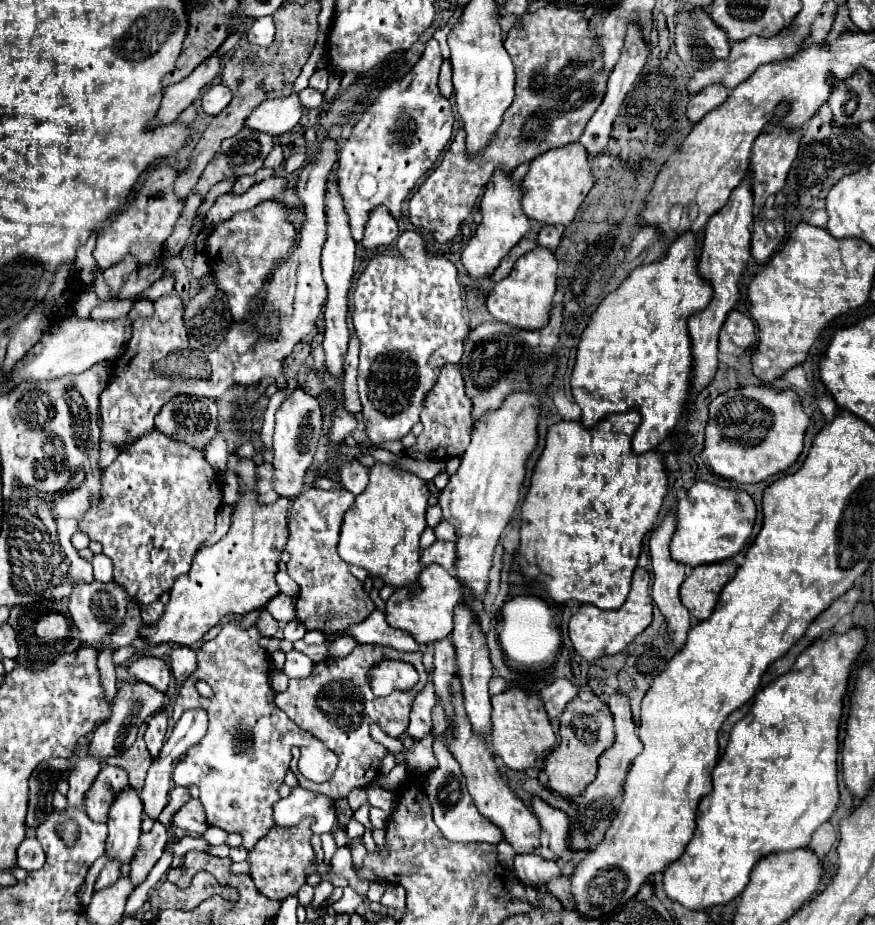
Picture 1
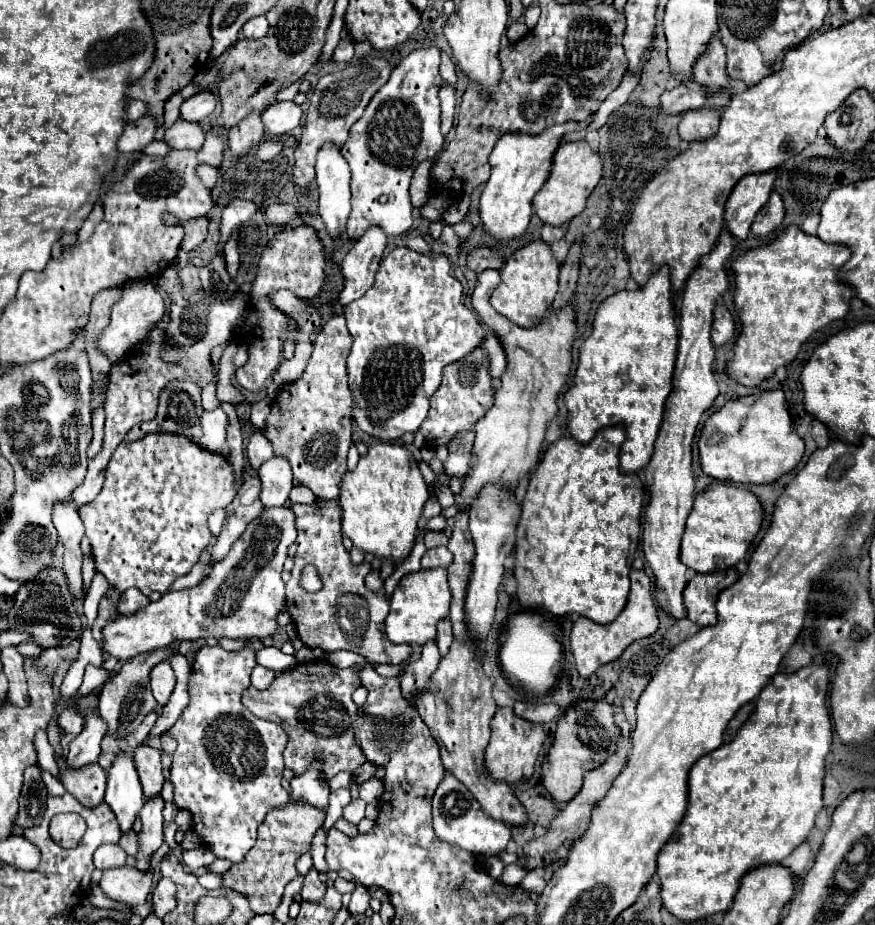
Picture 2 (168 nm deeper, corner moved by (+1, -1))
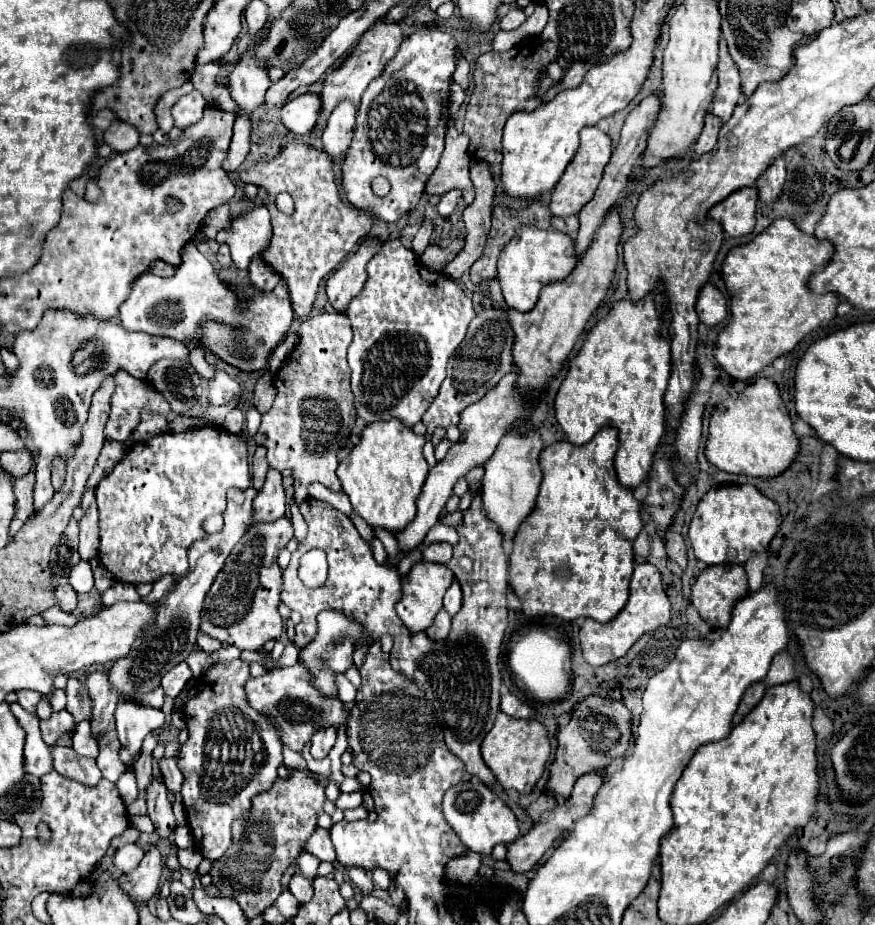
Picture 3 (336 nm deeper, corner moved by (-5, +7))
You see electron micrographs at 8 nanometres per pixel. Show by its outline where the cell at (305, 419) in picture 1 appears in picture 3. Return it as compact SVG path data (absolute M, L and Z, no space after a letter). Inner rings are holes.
M269 469L263 489L253 499L251 525L277 521L285 513L287 513L287 501L285 501L285 489L281 485L281 473L277 469Z

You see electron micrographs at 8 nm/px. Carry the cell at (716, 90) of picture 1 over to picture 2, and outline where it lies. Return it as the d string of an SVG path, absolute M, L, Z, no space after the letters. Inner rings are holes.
M701 107L693 111L685 111L679 123L679 135L683 141L697 141L701 137L715 135L719 127L719 109L717 107Z

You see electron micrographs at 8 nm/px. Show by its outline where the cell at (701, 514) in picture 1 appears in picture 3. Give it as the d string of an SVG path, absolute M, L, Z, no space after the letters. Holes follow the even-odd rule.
M723 485L713 487L699 501L695 517L689 527L689 541L697 561L705 565L739 563L743 565L751 555L765 553L771 539L779 531L781 514L775 501L767 499L753 485Z

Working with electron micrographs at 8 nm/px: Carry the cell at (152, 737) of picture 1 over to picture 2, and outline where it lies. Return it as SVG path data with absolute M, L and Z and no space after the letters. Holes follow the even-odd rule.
M141 743L135 751L135 767L143 785L145 797L153 797L161 791L163 771L161 771L161 751L149 743Z

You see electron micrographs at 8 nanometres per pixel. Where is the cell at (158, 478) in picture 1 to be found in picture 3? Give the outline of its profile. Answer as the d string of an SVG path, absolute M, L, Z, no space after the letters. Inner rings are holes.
M203 425L181 433L167 431L155 435L147 443L133 445L95 489L101 529L99 561L115 575L115 579L127 583L155 583L167 573L185 573L189 567L189 545L205 537L201 523L209 515L225 511L225 493L231 487L249 489L251 473L247 461L247 443L223 427Z

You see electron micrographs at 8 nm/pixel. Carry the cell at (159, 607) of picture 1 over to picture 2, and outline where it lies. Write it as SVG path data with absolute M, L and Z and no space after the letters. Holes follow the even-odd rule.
M127 589L125 593L121 593L121 601L119 601L119 611L123 615L133 615L139 609L143 609L149 603L149 597L139 593L137 589Z

